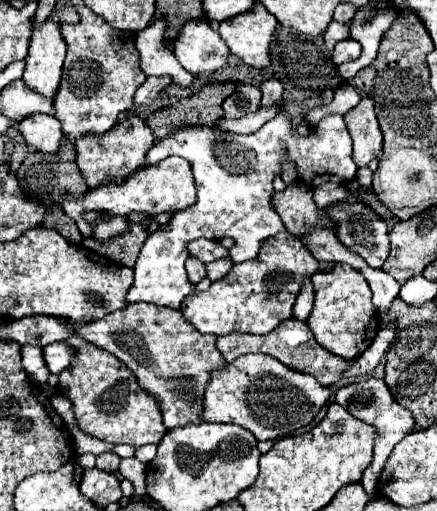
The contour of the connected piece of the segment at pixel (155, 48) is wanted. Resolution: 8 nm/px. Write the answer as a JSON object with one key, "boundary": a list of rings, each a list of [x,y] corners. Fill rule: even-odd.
{"boundary":[[[156,20],[140,34],[136,34],[136,48],[140,52],[140,66],[148,76],[172,76],[172,82],[188,88],[194,84],[196,76],[184,72],[174,58],[174,54],[166,48],[164,40],[164,20]]]}

